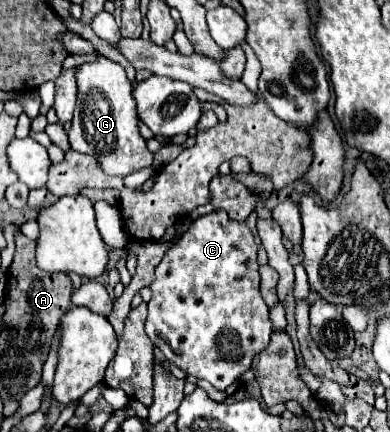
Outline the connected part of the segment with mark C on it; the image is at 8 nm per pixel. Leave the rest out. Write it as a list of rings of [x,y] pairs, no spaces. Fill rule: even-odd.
[[[213,210],[189,226],[155,268],[145,330],[169,362],[177,364],[185,374],[211,382],[217,390],[225,390],[251,368],[255,354],[269,344],[273,328],[269,308],[259,294],[257,244],[245,222],[231,220],[225,210]]]

